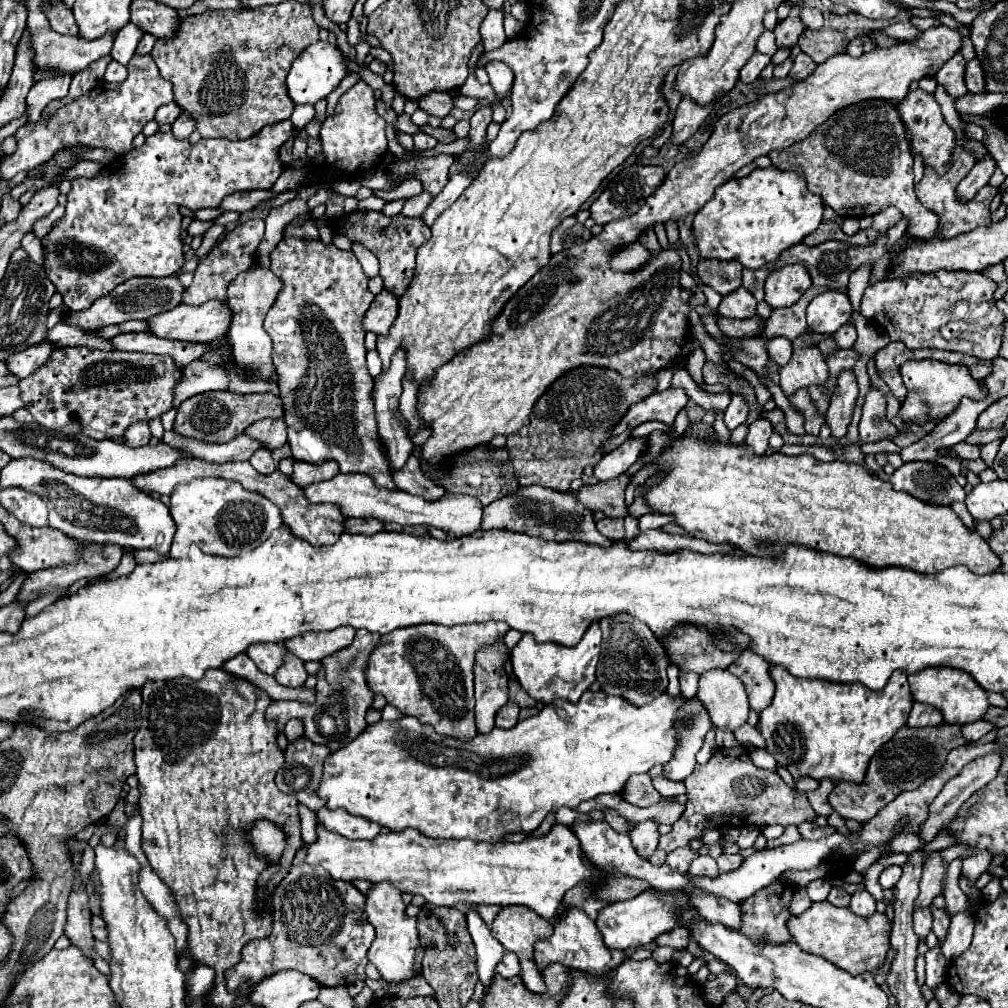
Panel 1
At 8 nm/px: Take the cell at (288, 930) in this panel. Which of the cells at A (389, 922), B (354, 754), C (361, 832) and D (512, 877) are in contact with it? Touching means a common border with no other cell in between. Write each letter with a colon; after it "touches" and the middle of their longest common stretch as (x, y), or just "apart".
A: touches (371, 925)
B: apart
C: apart
D: touches (326, 872)

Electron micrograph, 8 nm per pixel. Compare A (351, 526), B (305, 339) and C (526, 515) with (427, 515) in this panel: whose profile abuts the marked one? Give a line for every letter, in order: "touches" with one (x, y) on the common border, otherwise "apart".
A: touches (365, 517)
B: touches (371, 479)
C: touches (481, 517)

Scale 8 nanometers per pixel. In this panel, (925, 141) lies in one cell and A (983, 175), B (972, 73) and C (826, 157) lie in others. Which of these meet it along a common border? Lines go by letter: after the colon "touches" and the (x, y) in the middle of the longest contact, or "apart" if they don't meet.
A: apart
B: apart
C: touches (899, 115)

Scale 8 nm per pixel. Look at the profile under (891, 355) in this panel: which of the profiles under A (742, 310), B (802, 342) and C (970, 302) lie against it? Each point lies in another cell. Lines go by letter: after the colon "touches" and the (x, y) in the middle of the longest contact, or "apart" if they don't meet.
A: apart
B: apart
C: touches (903, 344)

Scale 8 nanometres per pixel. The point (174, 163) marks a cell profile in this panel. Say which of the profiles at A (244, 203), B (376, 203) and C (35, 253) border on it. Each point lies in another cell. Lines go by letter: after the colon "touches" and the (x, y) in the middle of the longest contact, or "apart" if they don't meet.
A: touches (240, 191)
B: apart
C: touches (43, 251)

